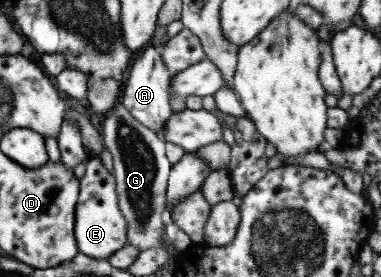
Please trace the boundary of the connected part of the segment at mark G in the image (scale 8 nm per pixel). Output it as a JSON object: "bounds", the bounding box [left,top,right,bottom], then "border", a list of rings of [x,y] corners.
{"bounds":[102,102,173,259],"border":[[[119,102],[103,117],[102,144],[111,154],[117,207],[125,217],[128,245],[139,248],[139,252],[149,248],[164,248],[168,258],[172,259],[173,252],[162,244],[161,236],[164,230],[161,213],[165,207],[167,177],[172,165],[165,157],[164,140],[153,130],[139,124]]]}

